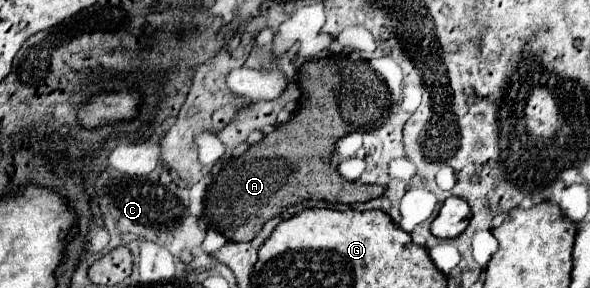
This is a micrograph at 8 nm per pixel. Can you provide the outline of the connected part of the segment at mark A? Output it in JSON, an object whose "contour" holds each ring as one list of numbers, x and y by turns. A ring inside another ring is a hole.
{"contour":[[329,55,327,59,305,63,299,73,301,79,297,83,301,87,303,97,293,119,279,125,273,133,265,135,265,139,253,145,245,155,231,159,227,165,223,165,207,189,205,219,209,227,221,231,225,237,229,237,229,241,251,241,269,219,287,211,287,207,307,199,317,199,327,203,363,203,381,197,385,191,385,187,355,187,355,183,343,179,337,173,337,167,331,163,331,157,335,155,335,143,343,135,375,125,377,121,387,117,391,93,385,81,371,69,369,63,353,61,349,55,347,57]]}

